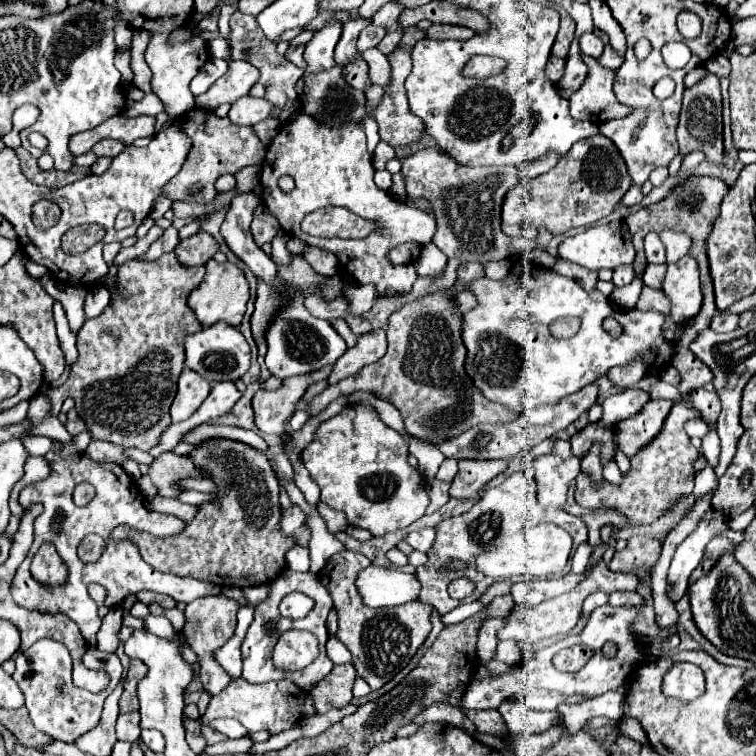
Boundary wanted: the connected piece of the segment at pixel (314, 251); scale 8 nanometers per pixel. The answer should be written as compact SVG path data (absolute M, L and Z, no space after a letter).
M308 246L303 257L318 274L334 275L338 271L338 259L330 251Z

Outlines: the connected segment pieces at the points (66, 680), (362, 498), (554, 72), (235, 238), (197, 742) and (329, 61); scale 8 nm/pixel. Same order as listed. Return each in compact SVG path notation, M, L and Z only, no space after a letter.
M52 639L36 641L30 649L18 653L14 661L16 661L16 671L12 673L12 677L26 697L26 707L30 711L34 727L38 731L50 735L52 739L64 741L64 743L74 743L80 735L84 735L86 731L90 731L98 725L104 701L114 691L114 687L120 683L120 677L122 677L120 659L114 653L102 653L96 647L90 647L84 653L82 663L88 669L98 669L98 671L108 673L110 683L100 693L92 693L92 691L74 687L74 683L72 683L72 657L60 641L52 641Z
M358 403L322 421L314 441L302 451L302 461L320 487L320 501L344 511L350 525L368 529L372 537L412 525L430 503L424 477L406 459L406 439L384 425L372 407Z
M550 57L548 65L546 65L546 75L548 79L552 79L554 83L558 83L562 79L562 73L564 73L564 59L558 59L558 57Z
M254 193L238 195L226 213L226 221L222 223L222 237L230 251L244 261L256 277L262 277L270 285L278 285L282 279L278 277L274 261L254 243L250 233L250 221L258 205L260 201Z
M184 721L184 729L186 729L186 741L188 741L190 749L196 755L202 755L206 749L206 739L200 733L200 723L198 721Z
M330 19L322 29L314 33L314 37L306 43L304 49L304 59L308 63L306 71L322 71L334 65L332 53L340 39L340 33L342 33L342 23L336 19Z

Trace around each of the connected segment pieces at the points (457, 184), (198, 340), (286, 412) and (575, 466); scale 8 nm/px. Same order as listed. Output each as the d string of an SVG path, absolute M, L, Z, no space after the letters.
M434 147L422 149L422 151L414 153L412 157L404 157L404 159L400 159L400 163L402 163L402 173L406 177L408 197L426 197L434 207L438 229L436 229L432 243L438 249L448 251L448 271L440 279L434 279L434 281L418 277L416 283L412 285L412 291L408 291L408 293L396 293L390 297L388 295L376 297L372 309L362 315L352 315L348 311L346 299L326 301L316 293L304 299L305 307L313 316L326 321L342 317L356 335L370 333L372 329L386 329L388 317L392 313L396 313L400 307L424 297L426 293L436 293L436 291L448 289L454 283L456 269L460 263L500 261L500 259L506 259L512 249L512 237L502 233L500 213L502 213L504 195L518 183L516 167L506 165L506 167L470 169L470 167L454 163L454 159L450 159L442 151L436 151Z
M224 321L214 323L194 335L188 335L184 345L186 345L186 367L200 373L210 383L238 381L250 367L250 345L236 327Z
M326 367L324 371L312 371L312 375L298 375L298 377L288 377L284 379L284 387L278 391L266 391L260 389L256 391L252 399L252 409L254 409L254 423L262 433L282 433L284 423L292 417L294 407L298 399L304 395L310 383L328 379L332 373L332 367Z
M542 455L534 459L538 501L544 507L562 507L566 501L568 485L580 473L580 459L558 459L554 455Z

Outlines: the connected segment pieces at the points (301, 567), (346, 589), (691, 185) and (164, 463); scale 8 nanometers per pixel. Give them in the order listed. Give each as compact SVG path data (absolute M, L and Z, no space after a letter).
M294 547L286 555L288 567L294 571L308 571L310 569L310 551L306 547Z
M344 549L336 555L332 555L326 563L326 567L320 571L320 581L328 589L330 597L334 599L334 607L338 609L338 633L336 637L344 641L348 651L352 653L352 665L374 691L380 689L384 683L388 683L398 671L402 671L414 653L420 649L420 645L426 641L432 625L430 625L430 613L432 607L412 601L406 605L396 605L390 609L370 609L362 605L362 599L356 591L356 575L360 569L368 567L370 561L352 549Z
M690 175L684 181L680 181L662 201L644 207L636 213L630 213L626 217L626 225L630 229L634 247L636 247L636 261L634 261L634 273L642 275L644 267L646 267L646 257L644 257L644 235L648 235L648 231L675 230L688 233L692 239L696 239L696 259L698 261L708 261L706 257L706 239L712 231L712 223L716 221L716 217L720 215L720 203L724 199L724 195L728 193L728 185L718 179L718 177L706 177L706 175Z
M162 453L150 465L150 479L158 485L162 497L176 497L180 487L176 487L174 481L182 477L206 477L206 475L200 473L188 457L178 457L174 453Z

